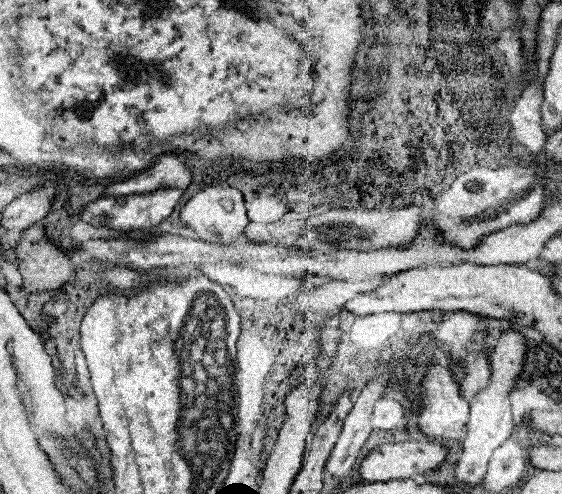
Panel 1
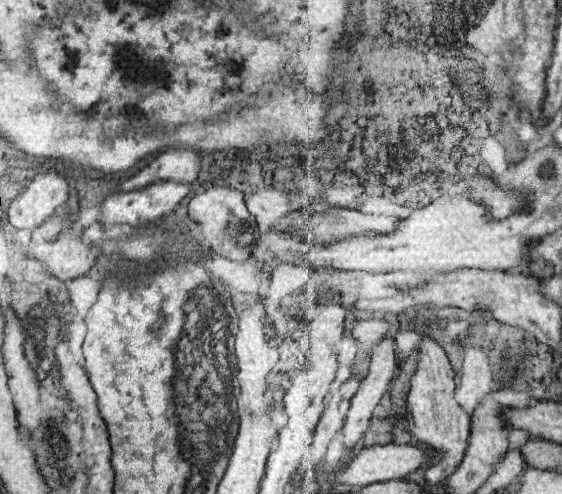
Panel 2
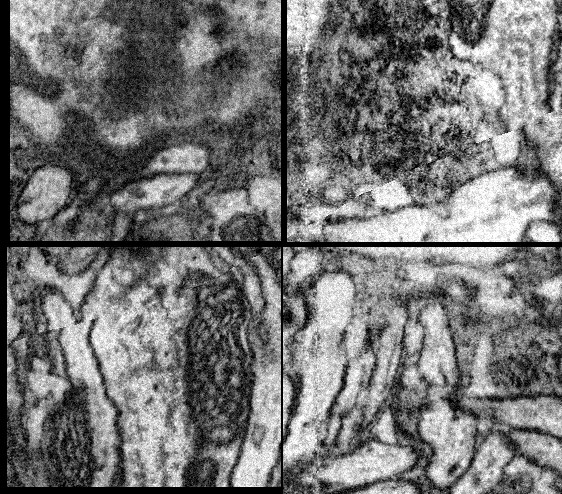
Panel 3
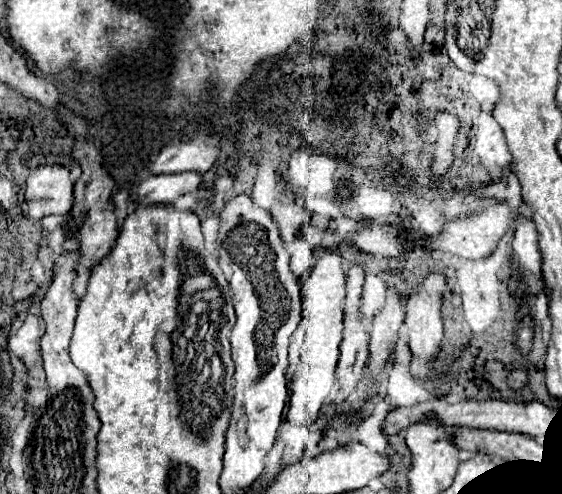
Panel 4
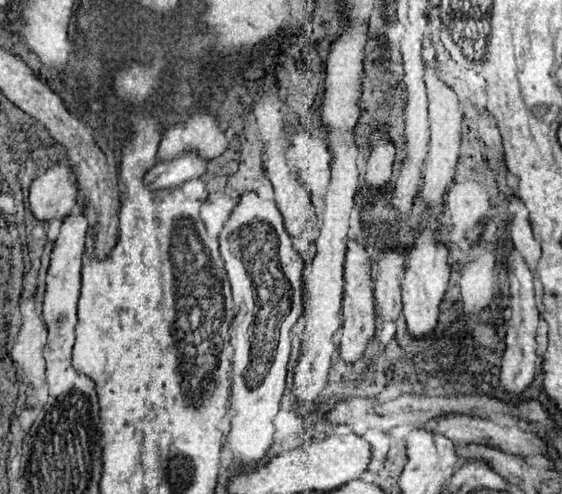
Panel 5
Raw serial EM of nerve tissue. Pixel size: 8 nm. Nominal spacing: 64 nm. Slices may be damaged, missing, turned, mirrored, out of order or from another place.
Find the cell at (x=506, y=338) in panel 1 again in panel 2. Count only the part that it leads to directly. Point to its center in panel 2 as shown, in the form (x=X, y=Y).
(x=489, y=441)

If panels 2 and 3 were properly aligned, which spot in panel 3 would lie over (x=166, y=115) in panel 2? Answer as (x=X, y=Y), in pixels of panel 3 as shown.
(x=167, y=112)

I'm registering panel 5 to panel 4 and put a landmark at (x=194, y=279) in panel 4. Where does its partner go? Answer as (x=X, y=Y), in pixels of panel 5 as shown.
(x=193, y=271)

